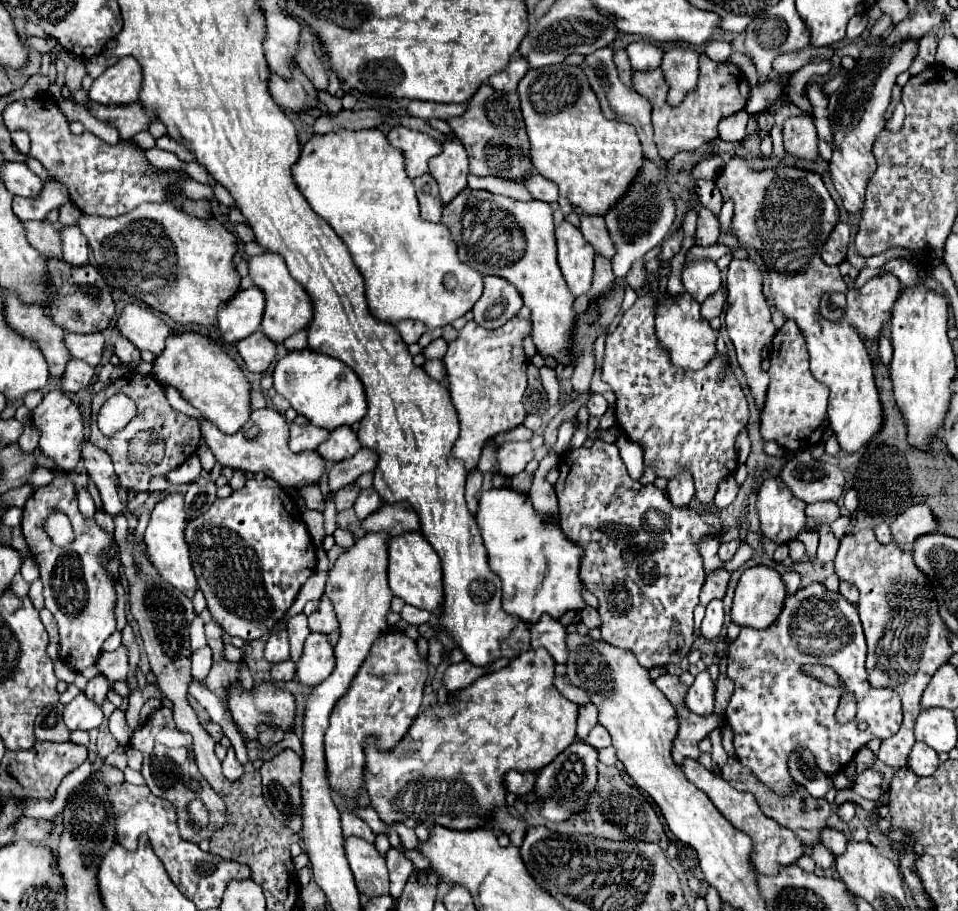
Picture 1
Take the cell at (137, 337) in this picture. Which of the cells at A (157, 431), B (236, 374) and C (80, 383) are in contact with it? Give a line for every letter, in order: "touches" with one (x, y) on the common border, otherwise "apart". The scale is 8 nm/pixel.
A: apart
B: touches (165, 344)
C: apart

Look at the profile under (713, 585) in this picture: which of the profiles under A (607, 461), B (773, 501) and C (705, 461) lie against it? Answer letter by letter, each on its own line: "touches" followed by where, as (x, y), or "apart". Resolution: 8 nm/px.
A: touches (701, 589)
B: apart
C: apart

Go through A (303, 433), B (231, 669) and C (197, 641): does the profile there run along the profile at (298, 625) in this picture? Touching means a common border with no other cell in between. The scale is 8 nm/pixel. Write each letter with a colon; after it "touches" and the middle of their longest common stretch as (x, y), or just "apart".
A: apart
B: apart
C: apart

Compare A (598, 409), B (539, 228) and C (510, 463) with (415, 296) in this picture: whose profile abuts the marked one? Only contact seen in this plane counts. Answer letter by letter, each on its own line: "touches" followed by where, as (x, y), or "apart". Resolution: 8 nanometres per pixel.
A: apart
B: touches (457, 250)
C: apart

